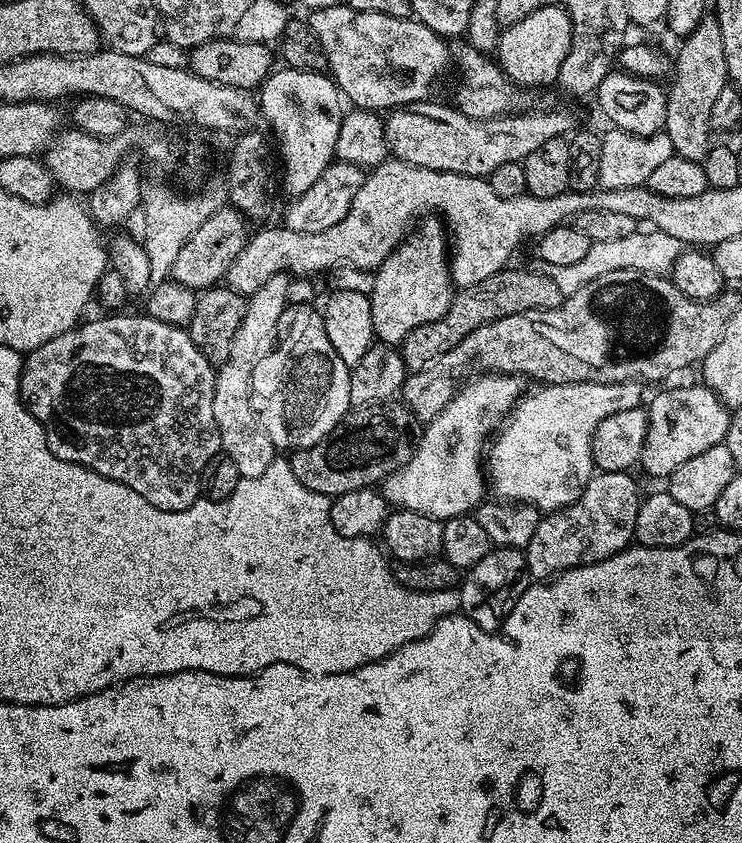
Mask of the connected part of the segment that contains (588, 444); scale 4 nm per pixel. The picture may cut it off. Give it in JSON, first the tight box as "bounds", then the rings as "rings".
{"bounds":[486,380,641,514],"rings":[[[627,380],[617,384],[546,384],[537,387],[537,392],[529,391],[487,449],[486,476],[491,491],[493,488],[501,501],[533,504],[544,514],[573,504],[594,475],[592,439],[598,422],[621,410],[641,407],[640,387],[637,381]]]}

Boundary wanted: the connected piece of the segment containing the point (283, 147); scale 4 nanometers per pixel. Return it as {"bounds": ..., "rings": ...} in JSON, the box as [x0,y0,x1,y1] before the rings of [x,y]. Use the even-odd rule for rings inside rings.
{"bounds":[258,66,342,198],"rings":[[[280,66],[277,67],[275,70],[273,70],[272,73],[270,73],[269,76],[267,76],[263,82],[263,84],[260,85],[259,89],[258,89],[258,103],[260,105],[260,115],[262,117],[263,123],[266,125],[267,123],[269,124],[270,127],[272,127],[272,132],[271,135],[274,137],[275,140],[275,136],[276,135],[276,140],[278,143],[280,143],[280,152],[279,152],[279,148],[278,148],[278,160],[279,160],[279,156],[280,156],[280,160],[282,163],[284,163],[284,172],[285,172],[285,176],[284,176],[284,188],[286,191],[289,192],[289,197],[295,198],[298,196],[301,196],[302,194],[304,194],[306,192],[306,190],[308,190],[310,188],[310,186],[312,186],[314,184],[314,182],[318,182],[318,178],[324,173],[324,171],[326,171],[326,169],[334,163],[334,157],[336,155],[336,143],[338,142],[338,130],[340,129],[340,121],[342,119],[342,107],[340,108],[340,104],[342,105],[342,93],[340,91],[339,88],[336,87],[336,81],[332,79],[331,75],[325,74],[324,72],[311,72],[310,70],[298,70],[297,68],[289,68],[287,66]]]}

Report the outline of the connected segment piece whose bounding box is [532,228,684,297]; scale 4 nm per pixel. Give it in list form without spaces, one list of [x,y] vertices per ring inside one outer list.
[[[653,228],[638,230],[634,234],[627,235],[624,239],[615,239],[613,241],[603,241],[593,243],[589,253],[571,266],[551,265],[544,261],[538,260],[533,263],[533,270],[544,275],[548,275],[554,283],[560,288],[563,297],[570,296],[596,279],[596,277],[605,277],[612,270],[628,269],[640,270],[646,273],[656,275],[667,275],[677,260],[680,253],[683,252],[684,246],[680,240],[673,235],[666,234],[664,231],[658,231]]]

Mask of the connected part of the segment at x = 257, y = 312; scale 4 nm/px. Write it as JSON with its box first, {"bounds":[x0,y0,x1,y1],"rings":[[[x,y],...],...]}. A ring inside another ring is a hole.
{"bounds":[214,274,290,478],"rings":[[[284,274],[270,278],[266,286],[247,297],[246,314],[242,318],[242,326],[238,326],[238,334],[234,334],[230,358],[226,358],[226,362],[216,368],[214,422],[218,426],[223,455],[234,461],[242,478],[258,478],[258,474],[263,474],[266,466],[270,466],[270,462],[278,456],[278,449],[270,442],[266,430],[262,430],[252,405],[252,375],[260,357],[276,346],[281,331],[280,319],[290,304],[288,280],[289,277]]]}

